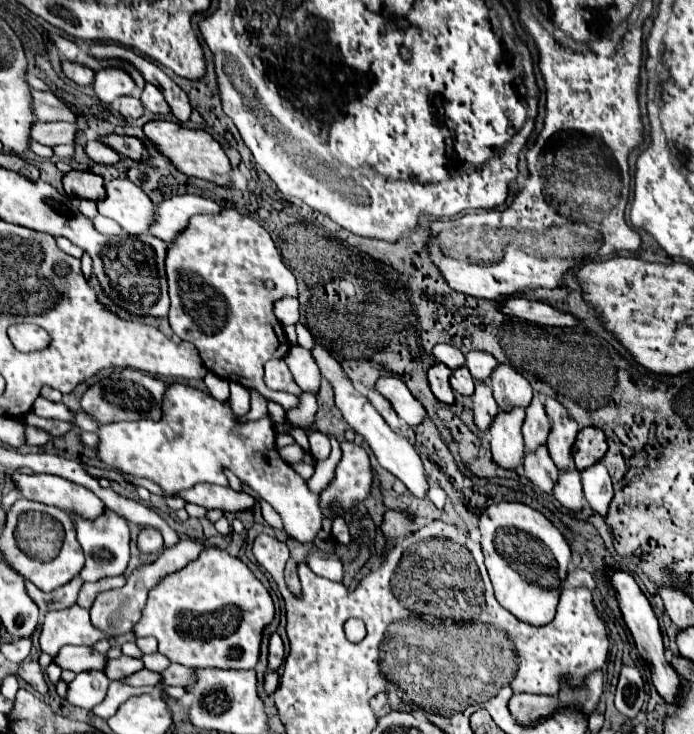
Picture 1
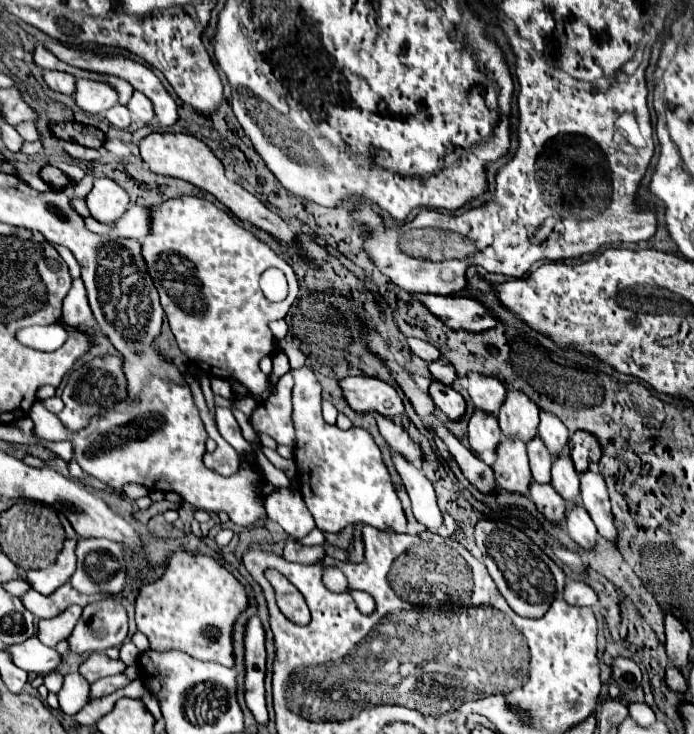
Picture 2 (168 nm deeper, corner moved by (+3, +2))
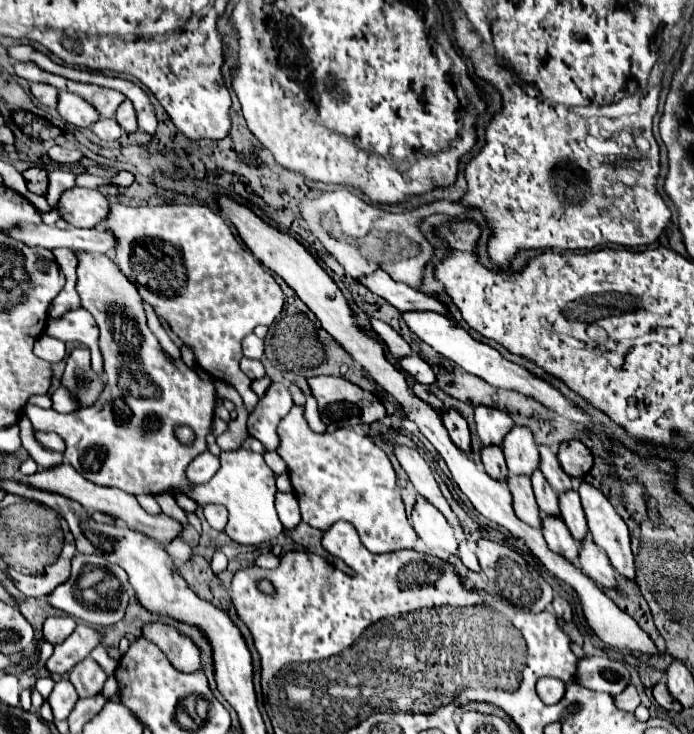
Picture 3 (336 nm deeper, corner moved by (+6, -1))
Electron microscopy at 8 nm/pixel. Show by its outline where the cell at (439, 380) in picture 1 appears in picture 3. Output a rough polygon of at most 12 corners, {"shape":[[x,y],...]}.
{"shape":[[456,408],[442,410],[452,442],[470,452],[470,430]]}

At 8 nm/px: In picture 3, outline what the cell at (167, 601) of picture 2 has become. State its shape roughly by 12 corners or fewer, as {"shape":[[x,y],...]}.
{"shape":[[142,626],[178,670],[202,668],[200,648],[178,628]]}

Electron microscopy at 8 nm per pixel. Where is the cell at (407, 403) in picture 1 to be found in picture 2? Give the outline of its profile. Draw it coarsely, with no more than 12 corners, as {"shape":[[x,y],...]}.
{"shape":[[373,377],[339,381],[357,413],[403,413],[395,387]]}

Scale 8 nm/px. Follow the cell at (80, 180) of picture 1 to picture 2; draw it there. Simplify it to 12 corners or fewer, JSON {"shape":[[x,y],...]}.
{"shape":[[45,165],[39,171],[47,185],[63,189],[67,185],[65,177],[57,167]]}

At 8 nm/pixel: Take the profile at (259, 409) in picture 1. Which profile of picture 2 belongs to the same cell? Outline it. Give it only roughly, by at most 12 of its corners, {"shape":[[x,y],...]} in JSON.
{"shape":[[217,407],[222,437],[239,453],[255,451],[243,436],[231,409]]}

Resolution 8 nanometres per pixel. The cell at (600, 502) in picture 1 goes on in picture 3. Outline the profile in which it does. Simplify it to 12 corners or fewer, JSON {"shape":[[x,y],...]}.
{"shape":[[582,480],[588,530],[618,574],[634,580],[624,520],[610,500]]}

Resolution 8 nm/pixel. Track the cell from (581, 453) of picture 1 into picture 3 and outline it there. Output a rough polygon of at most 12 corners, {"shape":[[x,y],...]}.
{"shape":[[566,440],[558,460],[572,478],[590,472],[592,452],[580,440]]}

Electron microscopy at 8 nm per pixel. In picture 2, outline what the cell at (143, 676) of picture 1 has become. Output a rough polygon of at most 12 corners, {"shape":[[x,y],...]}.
{"shape":[[125,675],[91,683],[89,701],[115,693],[129,681]]}

